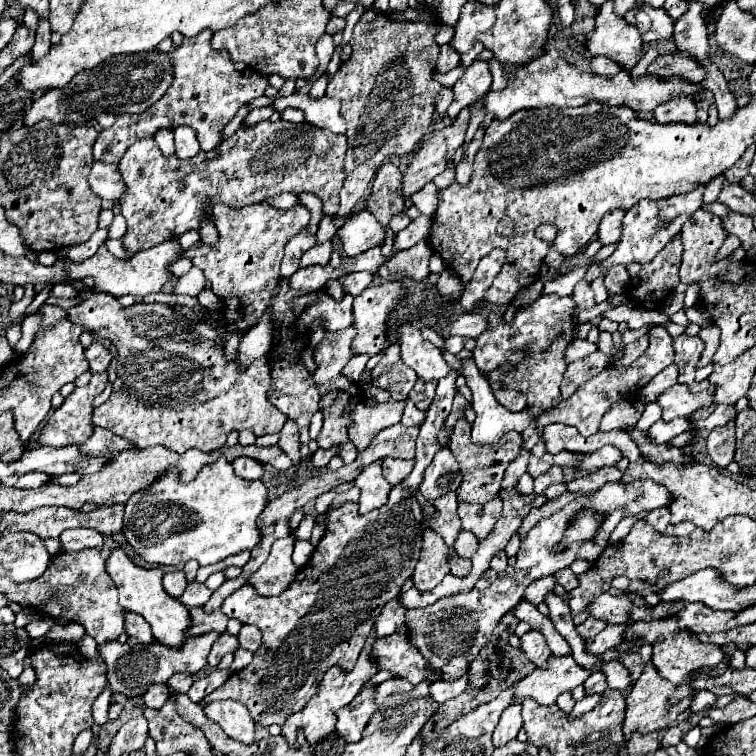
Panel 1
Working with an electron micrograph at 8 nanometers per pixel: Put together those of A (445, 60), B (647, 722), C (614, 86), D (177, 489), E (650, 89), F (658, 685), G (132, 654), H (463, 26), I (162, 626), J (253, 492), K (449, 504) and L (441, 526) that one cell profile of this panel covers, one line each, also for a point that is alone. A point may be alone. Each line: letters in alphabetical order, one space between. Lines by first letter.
A
B F
C E
D J
G
H
I
K L

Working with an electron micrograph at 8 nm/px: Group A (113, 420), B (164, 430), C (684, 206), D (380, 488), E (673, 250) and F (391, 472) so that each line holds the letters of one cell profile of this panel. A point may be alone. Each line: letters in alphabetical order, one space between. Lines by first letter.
A B
C
D
E
F

